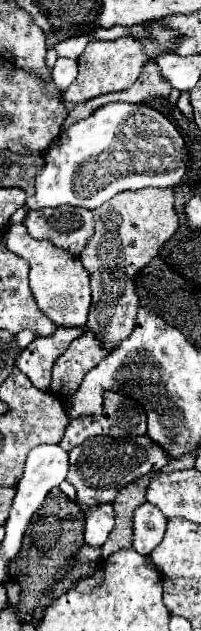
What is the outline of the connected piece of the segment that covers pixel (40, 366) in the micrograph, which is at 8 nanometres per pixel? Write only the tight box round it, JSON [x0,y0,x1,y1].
[16,328,82,390]

